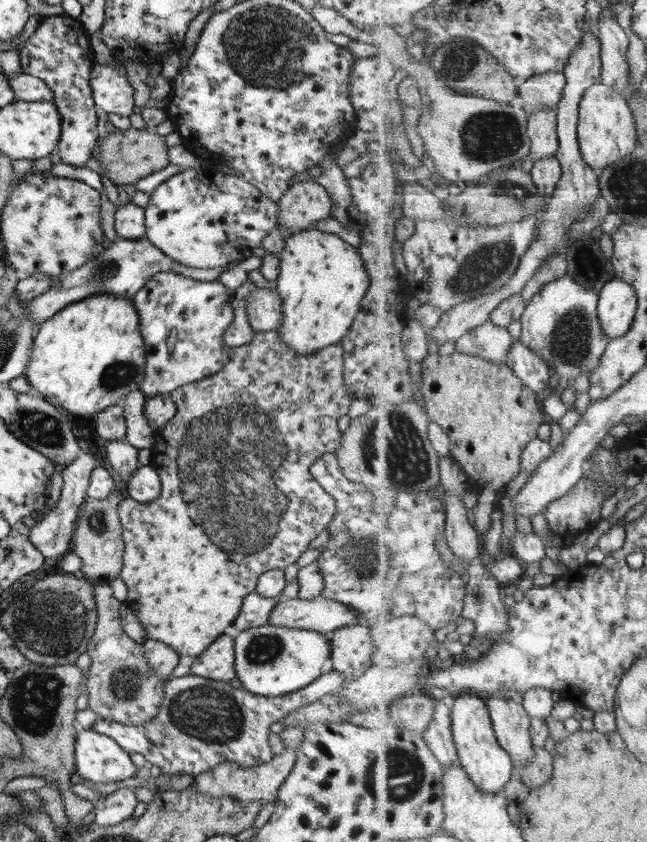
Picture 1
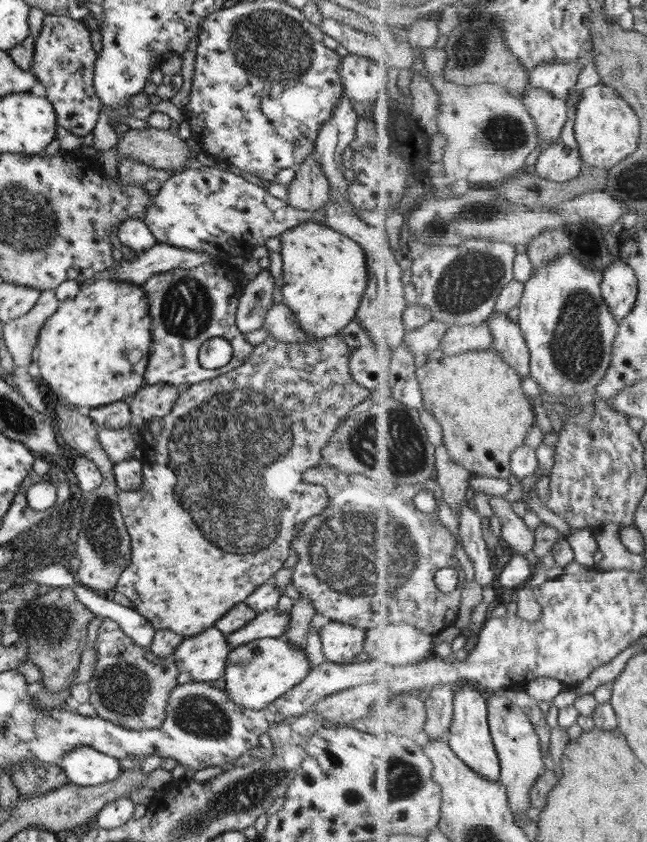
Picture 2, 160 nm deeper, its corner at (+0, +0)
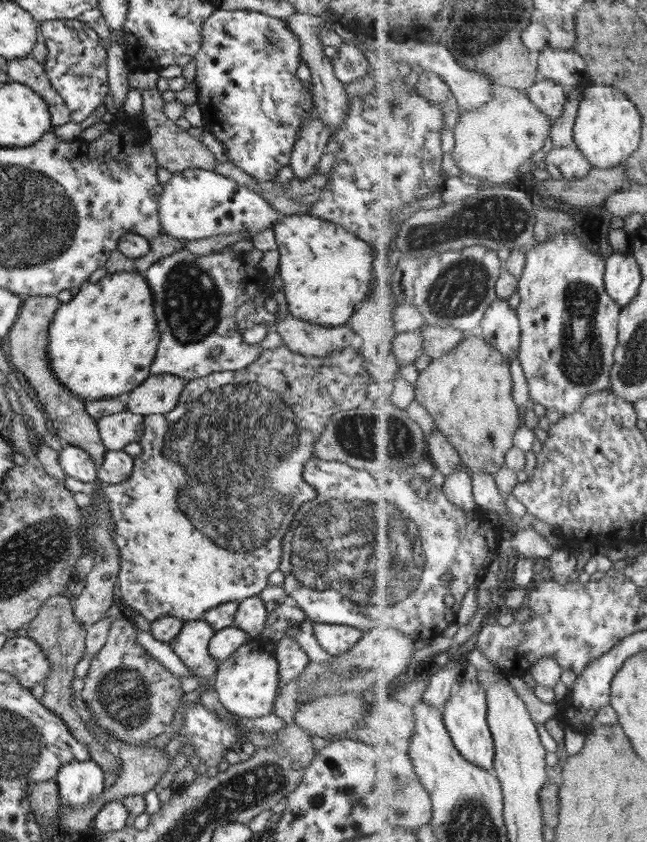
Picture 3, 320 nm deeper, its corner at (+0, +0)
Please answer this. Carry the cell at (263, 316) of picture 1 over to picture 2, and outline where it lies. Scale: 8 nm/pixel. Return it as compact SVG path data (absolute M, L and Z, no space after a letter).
M283 303L271 304L269 311L265 313L262 328L275 340L295 343L311 341Z

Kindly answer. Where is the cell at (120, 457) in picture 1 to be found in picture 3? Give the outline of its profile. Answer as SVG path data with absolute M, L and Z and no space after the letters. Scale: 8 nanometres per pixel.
M125 410L98 418L96 427L106 450L122 450L125 444L139 440L144 427L143 417Z

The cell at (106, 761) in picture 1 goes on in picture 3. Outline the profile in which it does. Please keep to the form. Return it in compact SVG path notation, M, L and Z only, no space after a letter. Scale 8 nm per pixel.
M89 758L62 764L53 778L57 784L58 802L70 808L85 808L89 801L101 795L103 773L101 767Z

